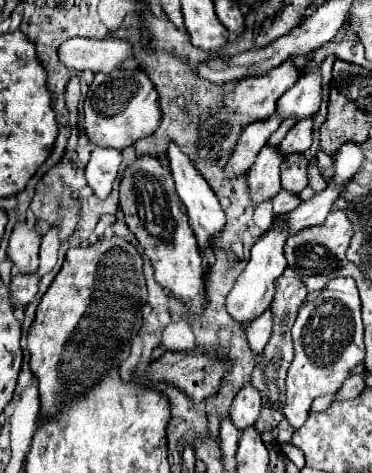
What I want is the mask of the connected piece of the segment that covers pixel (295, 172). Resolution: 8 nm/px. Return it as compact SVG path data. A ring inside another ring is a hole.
M288 154L282 164L282 188L302 192L308 186L310 160L304 154Z

